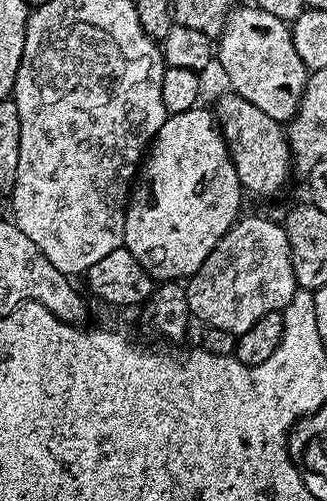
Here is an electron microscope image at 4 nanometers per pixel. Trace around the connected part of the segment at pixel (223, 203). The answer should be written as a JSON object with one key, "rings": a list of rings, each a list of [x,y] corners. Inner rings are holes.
{"rings":[[[202,106],[194,107],[192,111],[185,113],[177,113],[176,115],[168,115],[167,120],[161,125],[161,129],[156,133],[155,138],[145,156],[145,162],[142,164],[141,170],[137,175],[137,182],[134,184],[133,190],[129,196],[127,204],[127,216],[125,217],[125,233],[123,234],[123,246],[129,249],[129,253],[133,253],[133,257],[137,257],[137,261],[141,261],[141,265],[150,273],[151,278],[156,281],[183,281],[188,277],[195,275],[197,269],[201,269],[201,265],[205,261],[205,257],[209,257],[209,253],[213,253],[213,249],[217,245],[217,241],[221,241],[221,237],[225,237],[225,233],[240,218],[239,206],[243,203],[245,192],[237,177],[237,169],[231,160],[231,153],[227,149],[227,142],[223,139],[223,132],[217,126],[217,119],[210,110],[203,111]]]}

